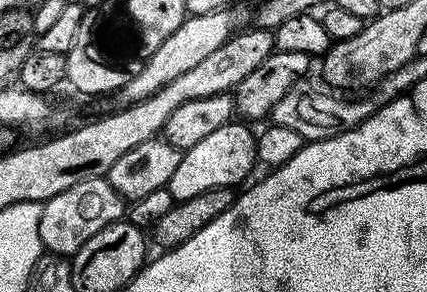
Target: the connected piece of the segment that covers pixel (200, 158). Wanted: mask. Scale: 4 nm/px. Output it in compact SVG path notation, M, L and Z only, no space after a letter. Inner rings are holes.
M234 120L223 124L200 142L195 148L184 151L179 160L179 168L175 168L169 181L168 189L174 203L191 200L203 192L211 192L215 188L237 188L241 181L252 172L253 166L258 165L257 160L257 134L249 131L246 123ZM238 185L238 186L237 186Z

